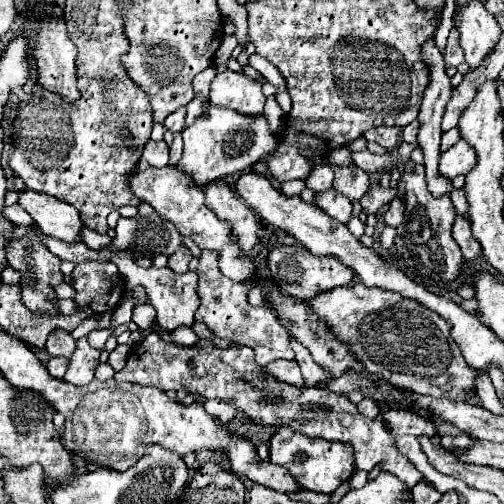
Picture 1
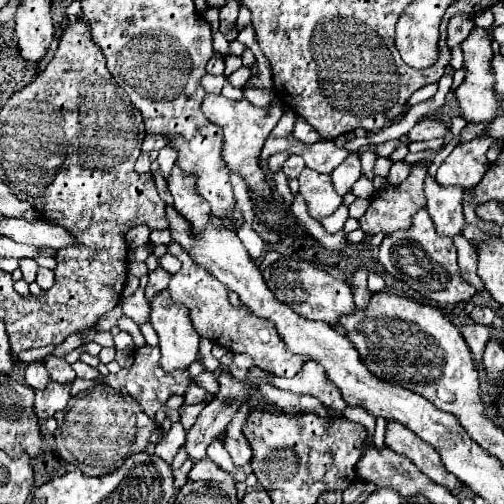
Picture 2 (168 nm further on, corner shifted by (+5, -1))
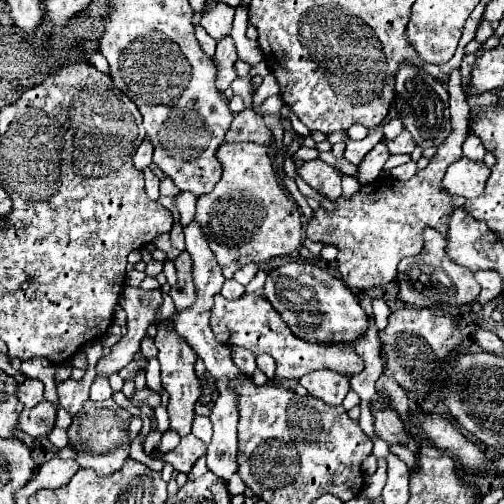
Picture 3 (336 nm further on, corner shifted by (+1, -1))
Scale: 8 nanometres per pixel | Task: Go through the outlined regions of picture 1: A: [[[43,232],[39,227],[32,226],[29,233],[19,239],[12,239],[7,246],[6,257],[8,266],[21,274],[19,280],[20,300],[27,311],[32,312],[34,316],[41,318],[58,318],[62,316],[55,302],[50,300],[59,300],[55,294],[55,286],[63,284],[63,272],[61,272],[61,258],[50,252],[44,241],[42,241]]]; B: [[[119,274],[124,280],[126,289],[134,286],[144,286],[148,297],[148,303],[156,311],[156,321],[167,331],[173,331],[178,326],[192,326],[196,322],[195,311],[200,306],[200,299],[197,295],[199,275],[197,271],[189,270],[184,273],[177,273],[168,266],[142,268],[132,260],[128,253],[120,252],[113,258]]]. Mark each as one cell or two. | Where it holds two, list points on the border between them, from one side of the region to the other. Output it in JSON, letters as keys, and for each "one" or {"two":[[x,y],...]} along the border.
{"A":"one","B":"one"}

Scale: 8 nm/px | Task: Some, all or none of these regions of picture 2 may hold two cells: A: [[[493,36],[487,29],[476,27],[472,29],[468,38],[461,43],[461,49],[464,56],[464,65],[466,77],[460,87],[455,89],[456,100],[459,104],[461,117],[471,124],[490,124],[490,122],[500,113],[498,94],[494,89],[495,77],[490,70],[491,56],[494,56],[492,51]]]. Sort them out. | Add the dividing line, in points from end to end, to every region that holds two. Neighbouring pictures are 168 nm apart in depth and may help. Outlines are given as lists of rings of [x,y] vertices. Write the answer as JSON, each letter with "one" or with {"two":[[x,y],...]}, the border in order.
{"A":"one"}

